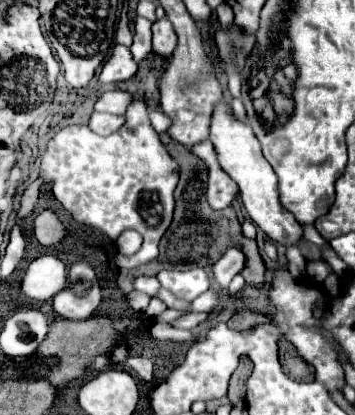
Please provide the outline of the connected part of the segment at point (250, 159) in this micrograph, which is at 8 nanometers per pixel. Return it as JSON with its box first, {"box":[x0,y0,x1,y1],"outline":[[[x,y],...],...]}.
{"box":[210,101,302,245],"outline":[[[226,101],[218,103],[212,115],[212,127],[210,127],[210,141],[216,147],[218,161],[222,169],[238,183],[240,195],[244,201],[244,207],[250,215],[250,219],[262,229],[262,233],[280,245],[296,245],[302,239],[302,225],[296,223],[296,219],[282,207],[278,199],[278,179],[270,163],[264,159],[260,151],[260,143],[250,129],[248,123],[240,123],[234,113],[228,109]]]}

